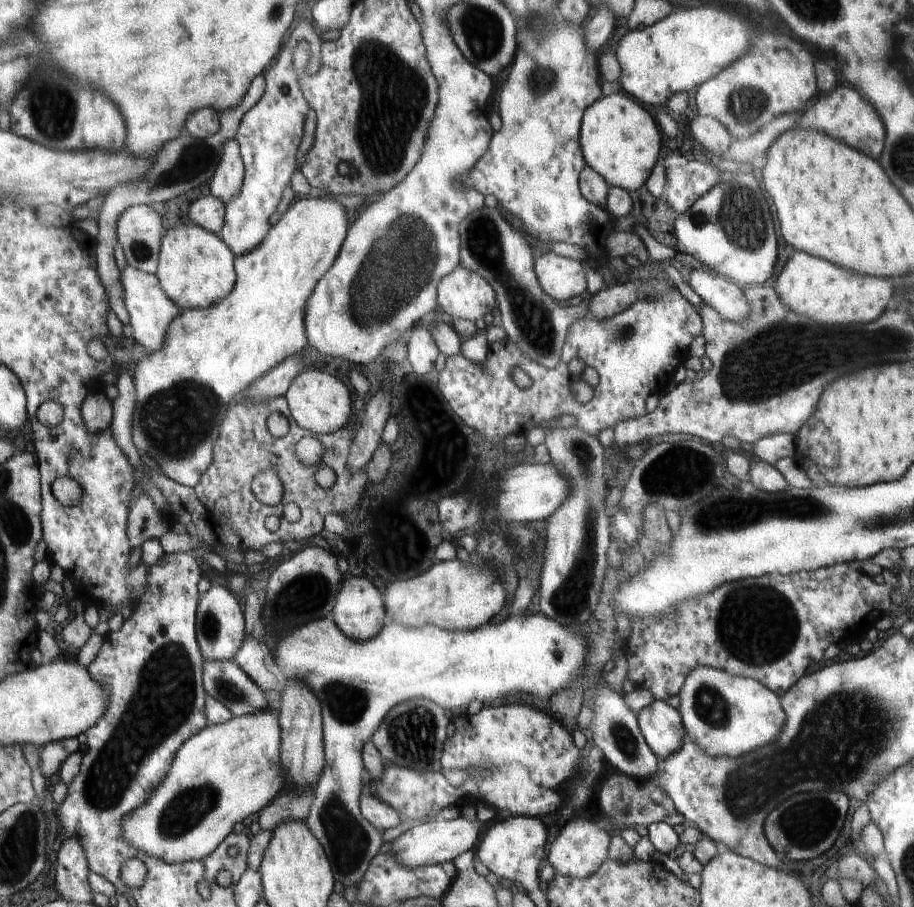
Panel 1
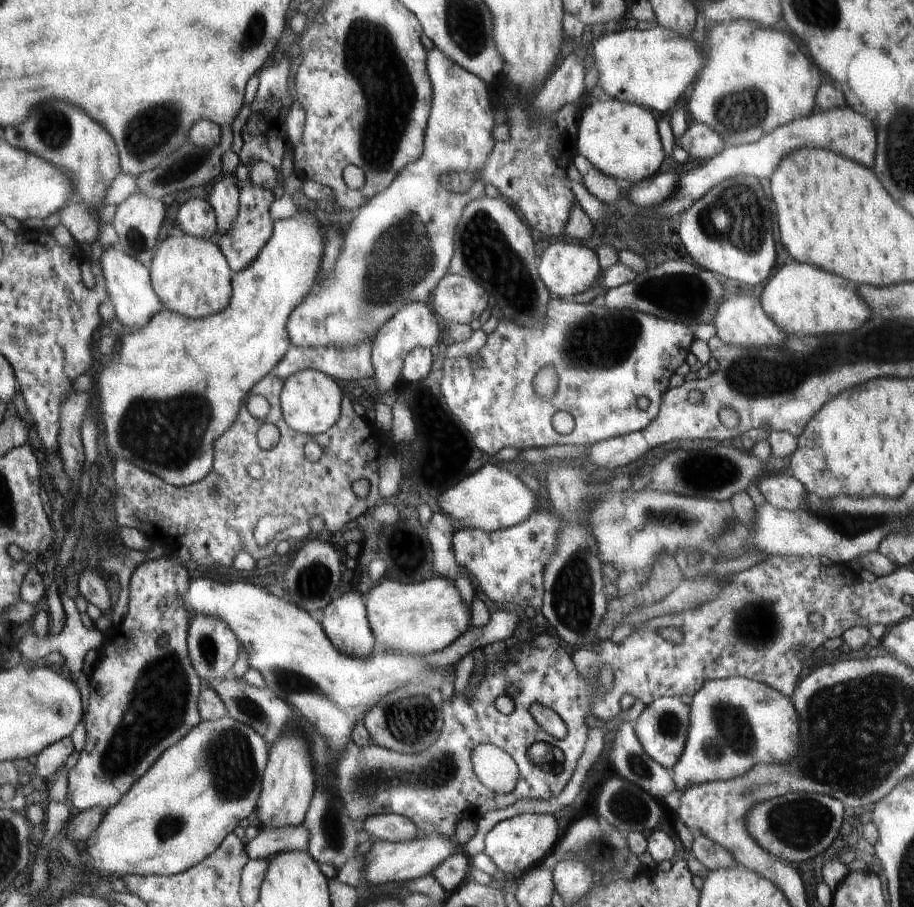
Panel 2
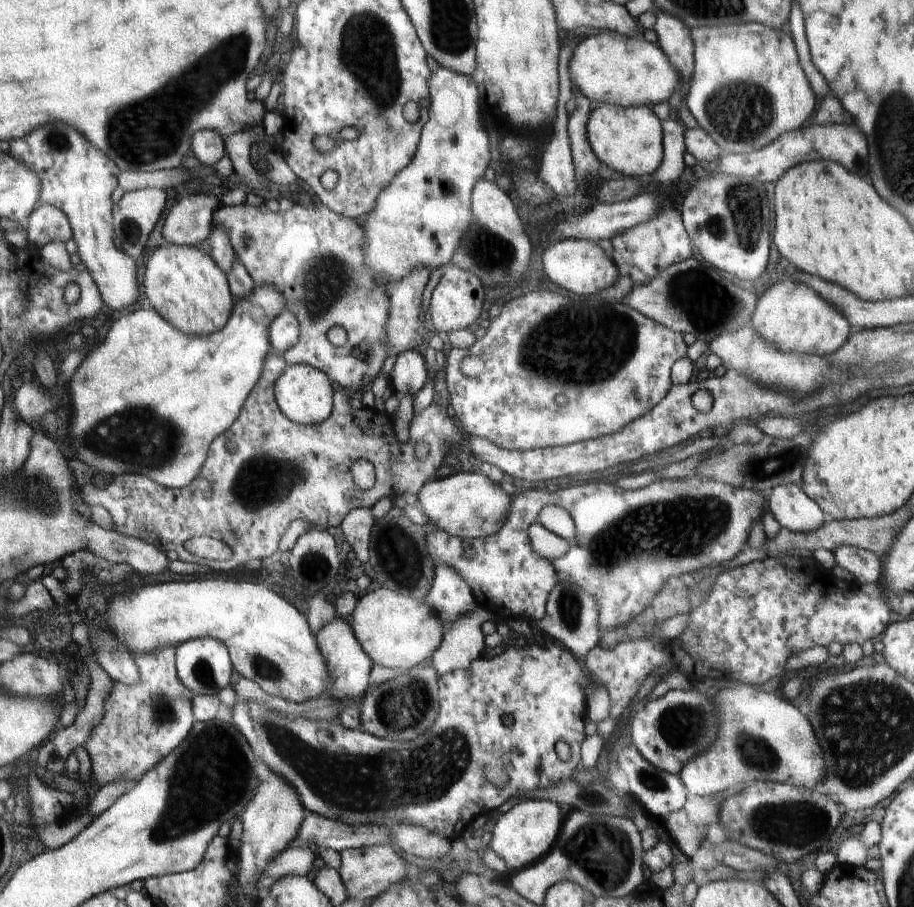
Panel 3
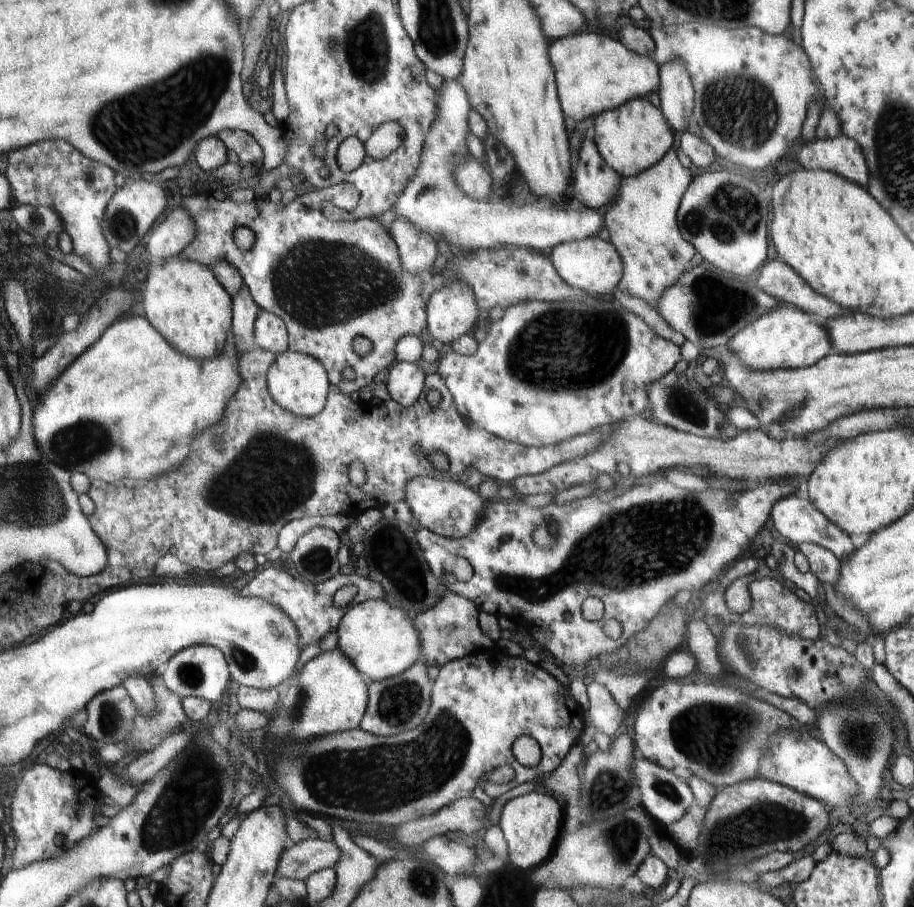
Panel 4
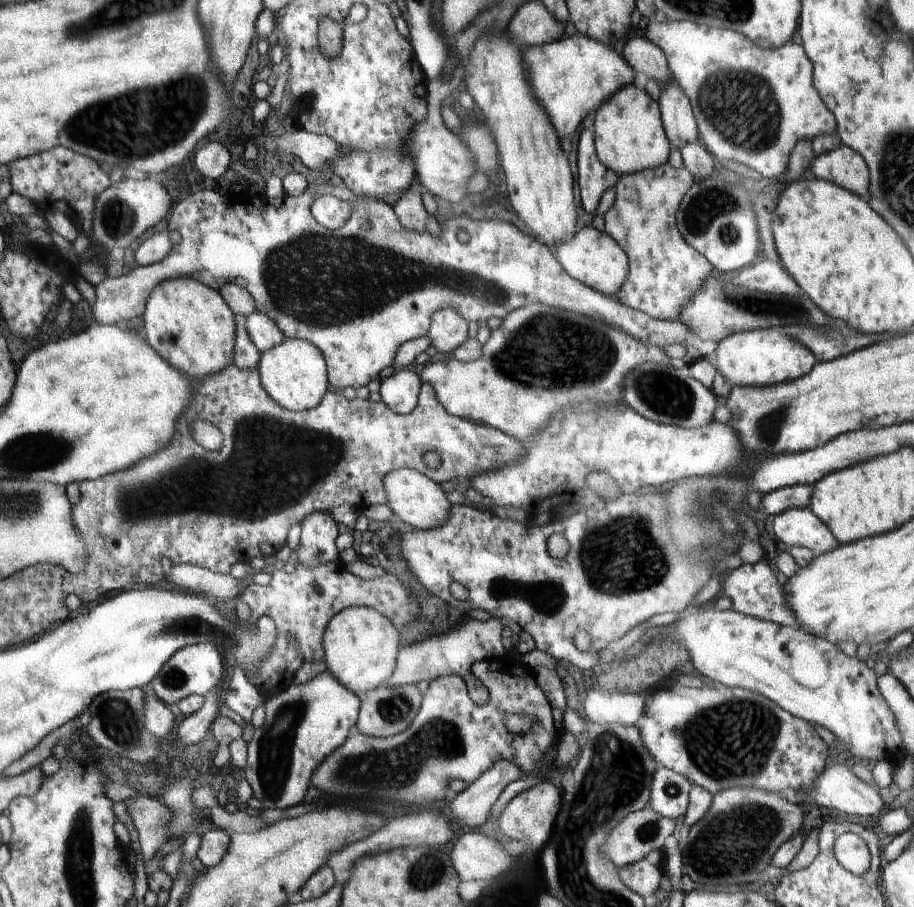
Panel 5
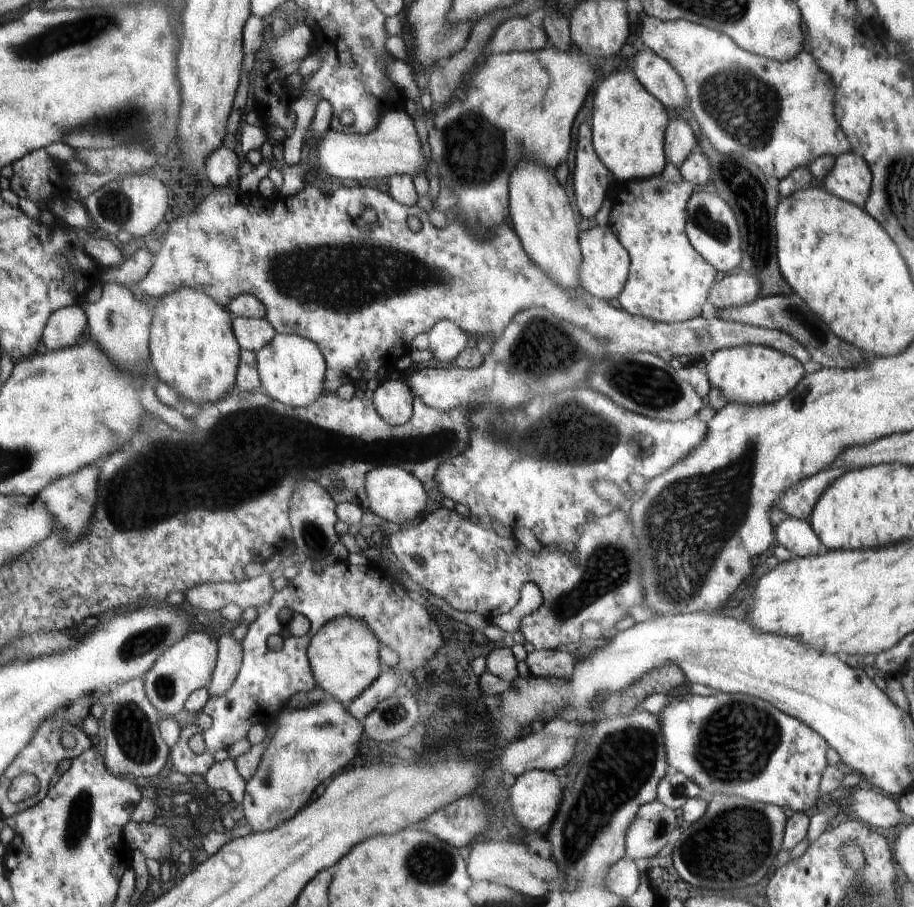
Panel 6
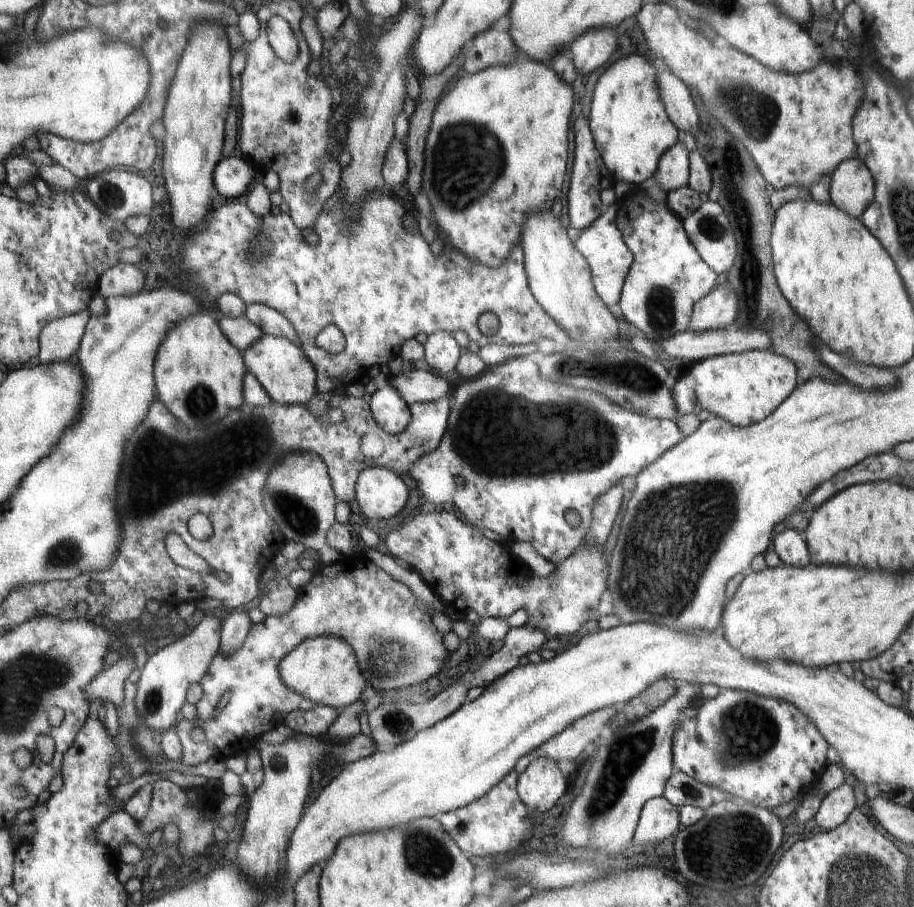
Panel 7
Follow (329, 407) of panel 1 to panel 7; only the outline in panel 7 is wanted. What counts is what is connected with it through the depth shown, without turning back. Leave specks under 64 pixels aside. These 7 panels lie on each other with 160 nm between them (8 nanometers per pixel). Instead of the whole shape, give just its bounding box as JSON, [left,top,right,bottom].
[242,334,316,405]

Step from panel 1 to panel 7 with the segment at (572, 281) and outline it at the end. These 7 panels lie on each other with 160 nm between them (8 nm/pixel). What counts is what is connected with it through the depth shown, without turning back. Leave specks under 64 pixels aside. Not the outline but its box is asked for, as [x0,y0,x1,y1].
[575,203,633,307]

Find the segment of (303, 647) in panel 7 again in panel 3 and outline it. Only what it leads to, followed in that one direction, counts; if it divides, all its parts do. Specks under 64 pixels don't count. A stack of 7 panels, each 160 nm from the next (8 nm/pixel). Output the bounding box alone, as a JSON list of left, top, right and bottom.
[349,588,446,670]

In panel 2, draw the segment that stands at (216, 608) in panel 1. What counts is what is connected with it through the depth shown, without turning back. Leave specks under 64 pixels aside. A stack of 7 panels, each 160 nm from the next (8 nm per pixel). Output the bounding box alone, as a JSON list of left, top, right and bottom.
[189,615,240,689]

